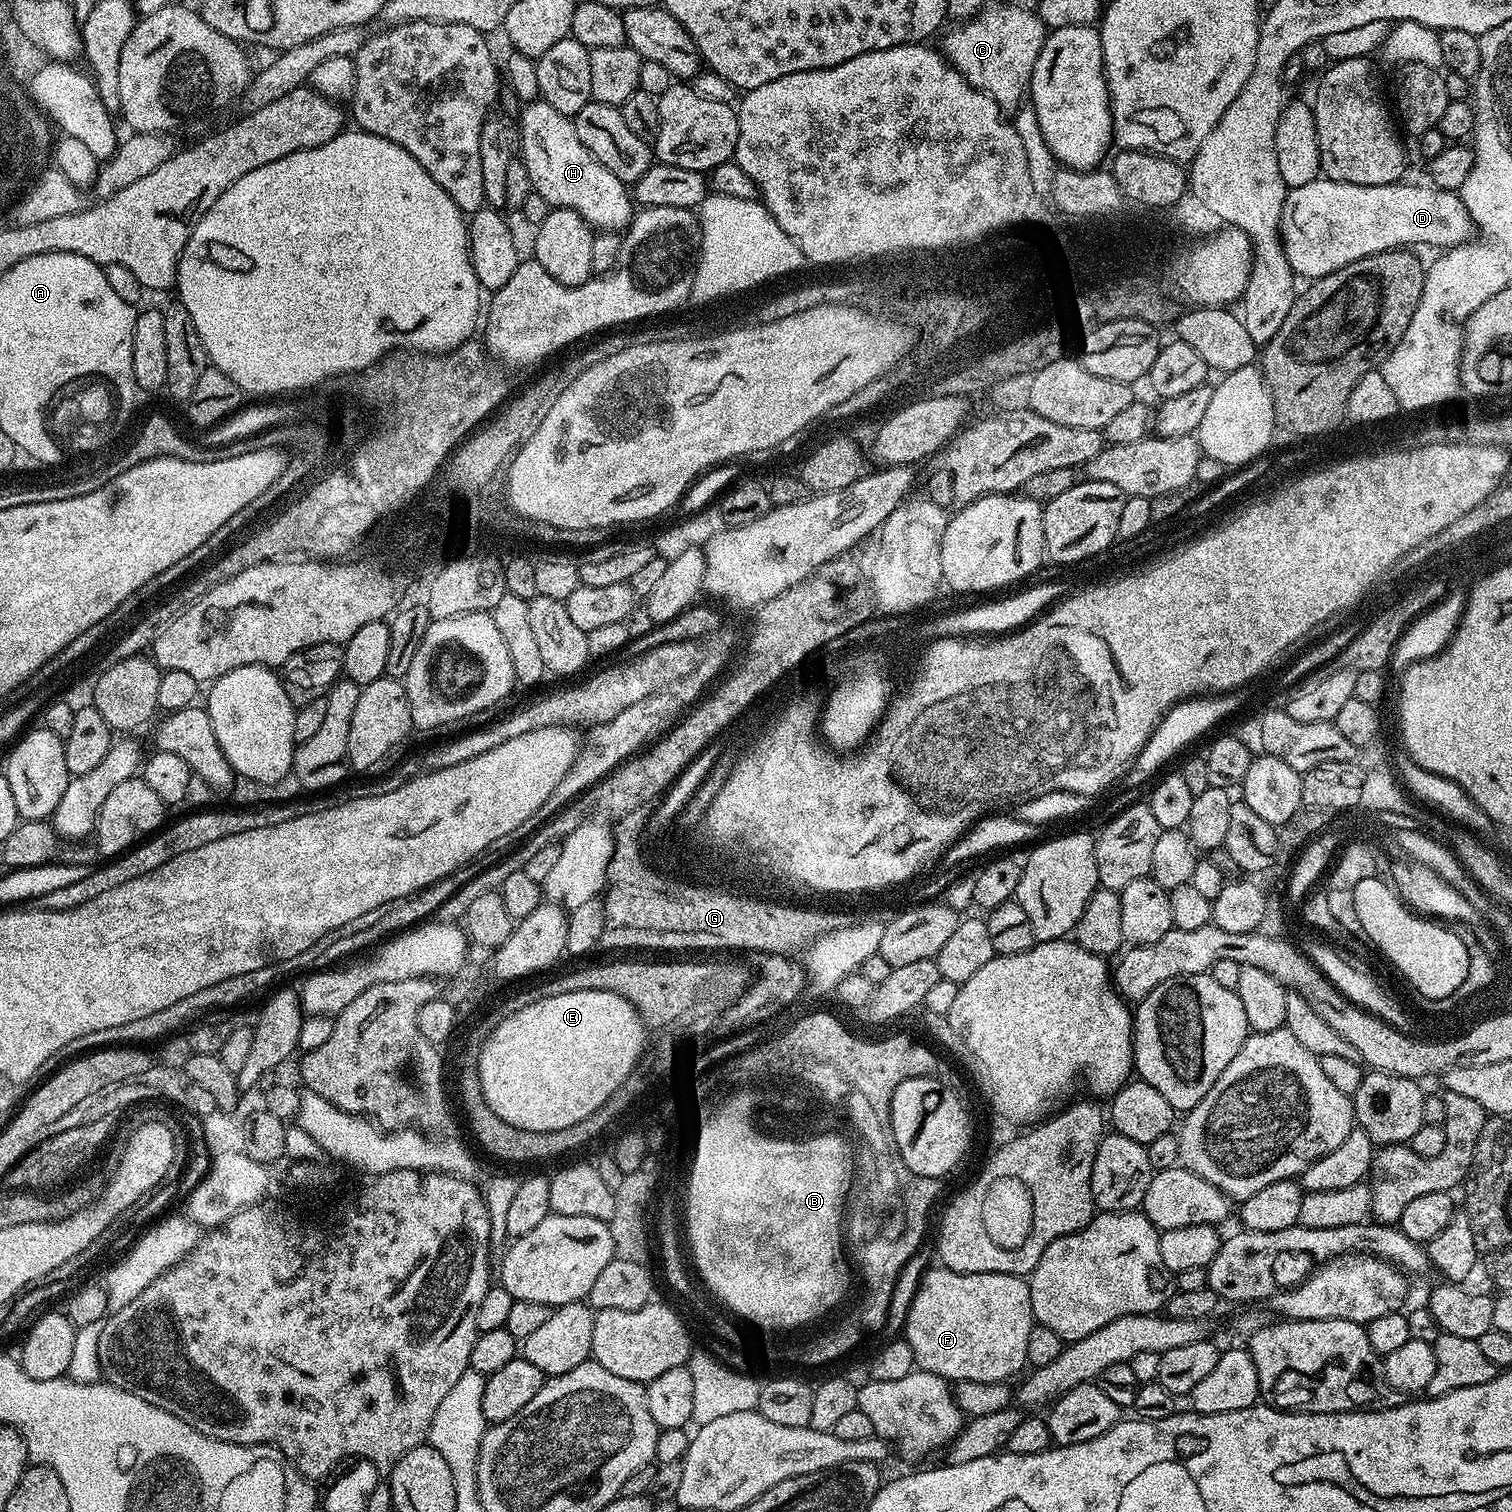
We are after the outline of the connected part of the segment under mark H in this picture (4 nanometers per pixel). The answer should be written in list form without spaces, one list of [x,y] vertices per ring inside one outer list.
[[[543,98],[525,103],[519,109],[519,116],[518,156],[526,166],[532,190],[540,194],[552,208],[574,210],[593,229],[623,233],[631,224],[634,215],[634,200],[630,195],[629,185],[624,184],[614,174],[610,174],[610,170],[606,170],[606,166],[602,166],[602,162],[598,162],[598,158],[594,158],[594,154],[590,154],[586,146],[582,146],[573,117],[564,116],[558,110],[554,110],[554,106],[550,106]]]

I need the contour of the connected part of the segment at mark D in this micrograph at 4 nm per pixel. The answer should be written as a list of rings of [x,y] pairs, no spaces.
[[[1317,178],[1311,180],[1310,182],[1306,182],[1306,186],[1298,186],[1297,188],[1289,188],[1288,197],[1284,200],[1284,209],[1282,210],[1282,218],[1280,219],[1280,242],[1284,245],[1284,253],[1286,254],[1286,258],[1290,262],[1290,266],[1292,267],[1293,272],[1296,273],[1297,277],[1303,278],[1305,276],[1305,281],[1311,282],[1314,280],[1321,280],[1324,276],[1329,276],[1330,274],[1334,274],[1338,270],[1342,270],[1346,266],[1350,266],[1350,262],[1358,262],[1362,258],[1370,258],[1374,254],[1378,254],[1379,252],[1394,252],[1397,250],[1407,249],[1409,246],[1416,246],[1412,244],[1429,244],[1432,248],[1440,248],[1439,250],[1447,250],[1449,248],[1456,248],[1459,244],[1467,244],[1469,243],[1470,237],[1468,236],[1471,232],[1474,232],[1474,225],[1472,223],[1472,219],[1470,218],[1470,214],[1466,210],[1466,206],[1460,201],[1459,195],[1455,191],[1448,191],[1446,189],[1442,189],[1435,186],[1427,186],[1428,188],[1423,188],[1420,184],[1404,184],[1405,182],[1397,182],[1395,184],[1383,184],[1382,186],[1358,186],[1357,184],[1351,184],[1350,182],[1338,182],[1337,180],[1330,180],[1327,178]]]

